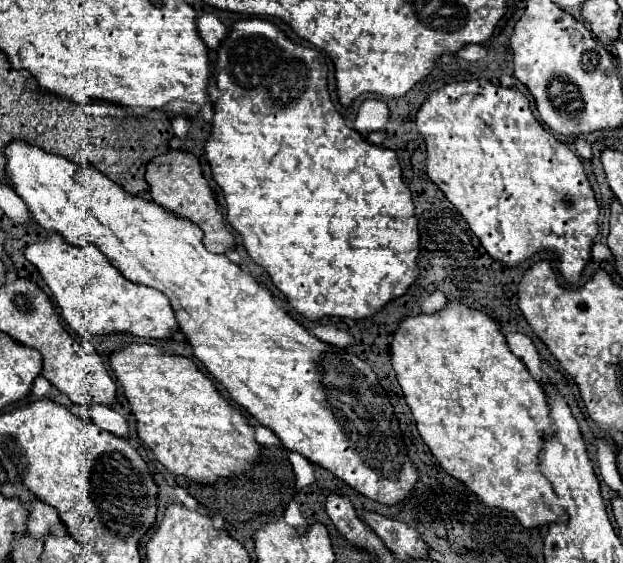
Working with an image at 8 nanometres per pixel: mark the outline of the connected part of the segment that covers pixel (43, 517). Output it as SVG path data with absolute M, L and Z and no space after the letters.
M32 501L32 503L26 503L26 509L30 513L28 515L28 535L44 541L46 535L54 533L56 523L60 523L54 507L50 507L42 501Z

